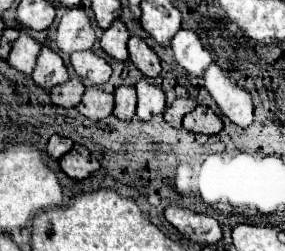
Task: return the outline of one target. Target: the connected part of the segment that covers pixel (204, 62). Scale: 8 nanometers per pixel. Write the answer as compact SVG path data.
M180 30L172 38L172 50L176 62L196 78L202 78L206 68L212 64L208 50L202 46L198 36L192 30Z

